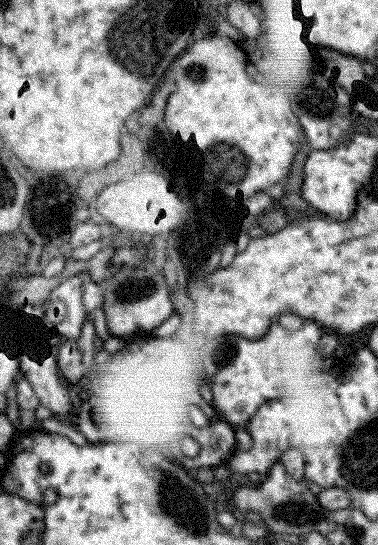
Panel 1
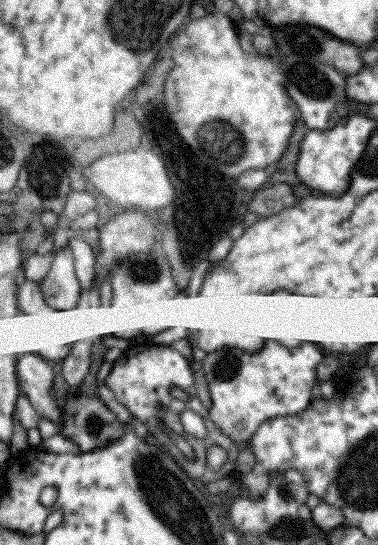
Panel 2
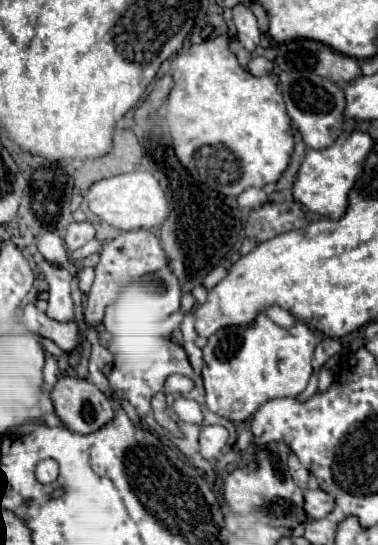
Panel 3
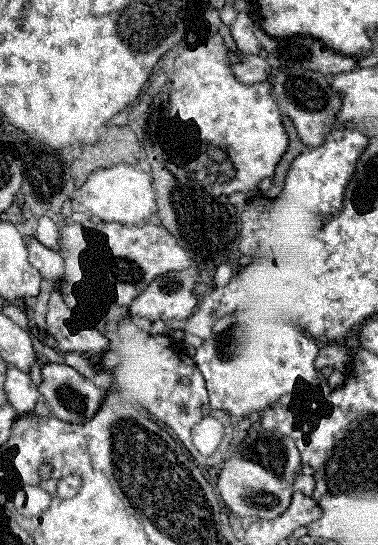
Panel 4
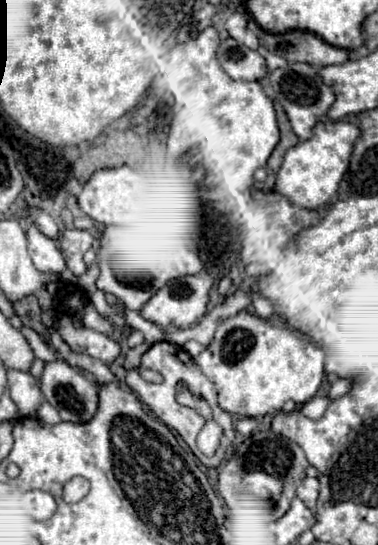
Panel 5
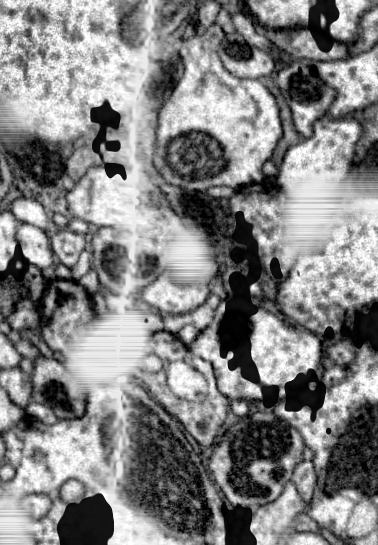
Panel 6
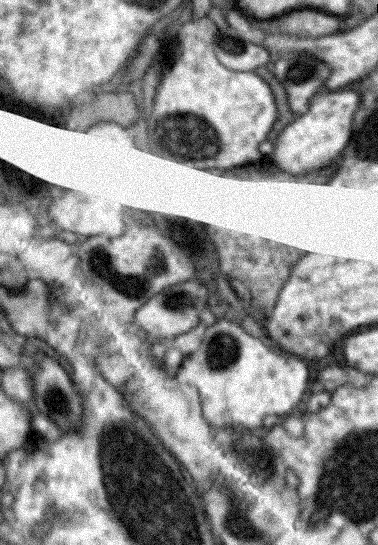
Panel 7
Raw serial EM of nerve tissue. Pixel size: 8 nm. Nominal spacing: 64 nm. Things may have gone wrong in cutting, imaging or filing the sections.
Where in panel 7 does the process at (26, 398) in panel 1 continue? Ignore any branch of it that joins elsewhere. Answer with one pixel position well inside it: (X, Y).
(15, 381)

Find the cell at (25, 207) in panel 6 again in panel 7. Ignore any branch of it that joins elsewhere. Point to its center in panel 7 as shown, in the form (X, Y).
(11, 218)

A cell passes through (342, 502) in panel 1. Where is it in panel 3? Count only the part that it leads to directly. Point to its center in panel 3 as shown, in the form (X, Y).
(318, 505)

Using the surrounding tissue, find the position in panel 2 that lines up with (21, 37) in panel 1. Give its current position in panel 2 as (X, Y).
(20, 18)

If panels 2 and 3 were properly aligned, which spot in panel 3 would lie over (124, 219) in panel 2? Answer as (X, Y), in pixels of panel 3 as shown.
(126, 242)

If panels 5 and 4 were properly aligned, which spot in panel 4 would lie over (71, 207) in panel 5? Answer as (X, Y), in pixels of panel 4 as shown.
(67, 201)

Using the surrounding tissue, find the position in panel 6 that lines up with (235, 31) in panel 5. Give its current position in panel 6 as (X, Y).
(240, 29)

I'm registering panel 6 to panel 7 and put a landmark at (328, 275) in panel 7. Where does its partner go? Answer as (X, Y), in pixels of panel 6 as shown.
(342, 245)

